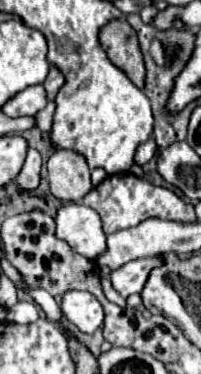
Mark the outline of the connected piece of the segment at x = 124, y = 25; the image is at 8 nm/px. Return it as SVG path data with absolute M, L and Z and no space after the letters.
M110 20L98 32L98 42L110 62L120 68L138 88L144 88L144 62L138 36L126 20Z

